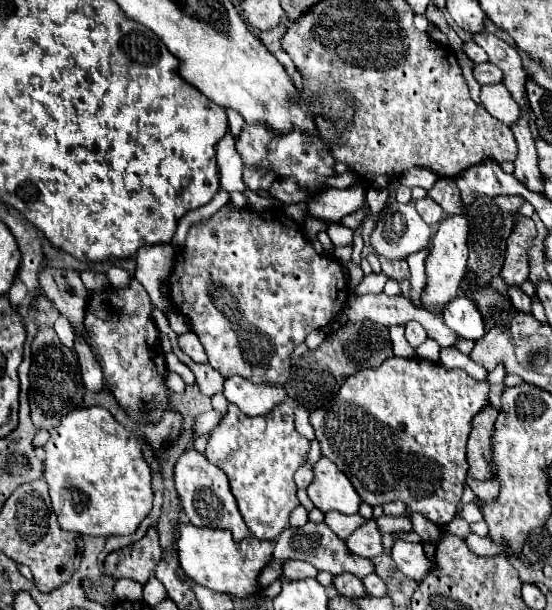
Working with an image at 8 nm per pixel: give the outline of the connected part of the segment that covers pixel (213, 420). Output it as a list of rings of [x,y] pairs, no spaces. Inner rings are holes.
[[[217,411],[203,413],[203,415],[201,415],[201,417],[195,421],[195,437],[209,433],[209,431],[211,431],[215,425],[217,425]]]

